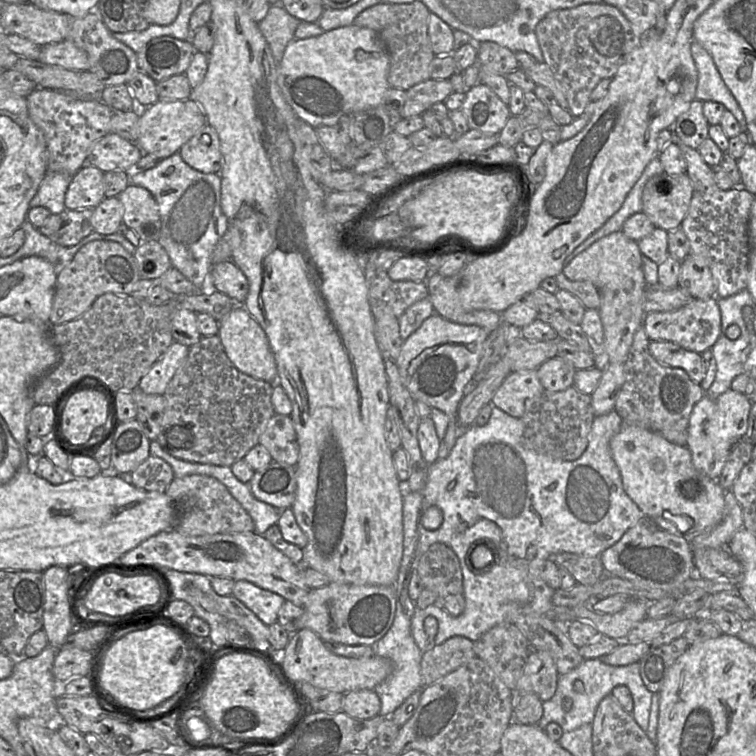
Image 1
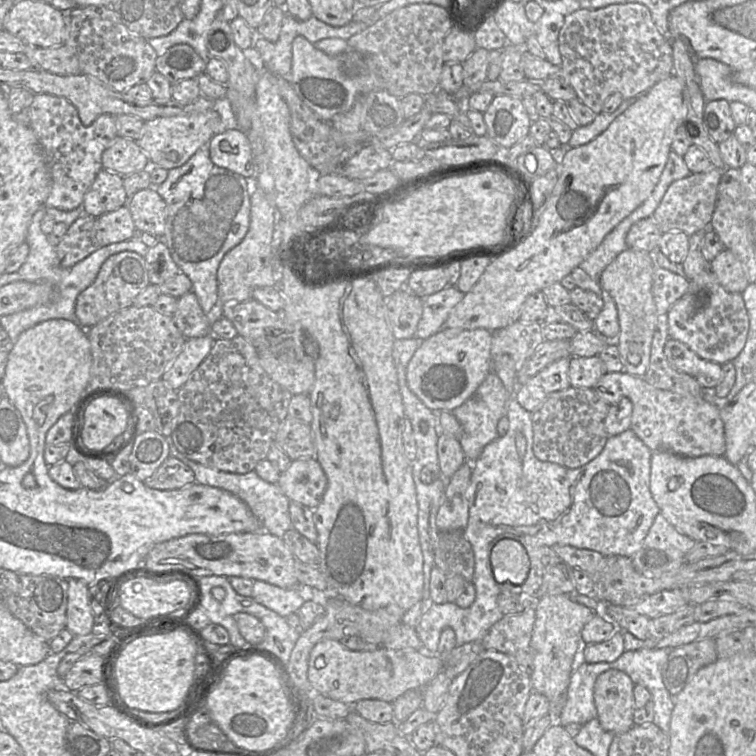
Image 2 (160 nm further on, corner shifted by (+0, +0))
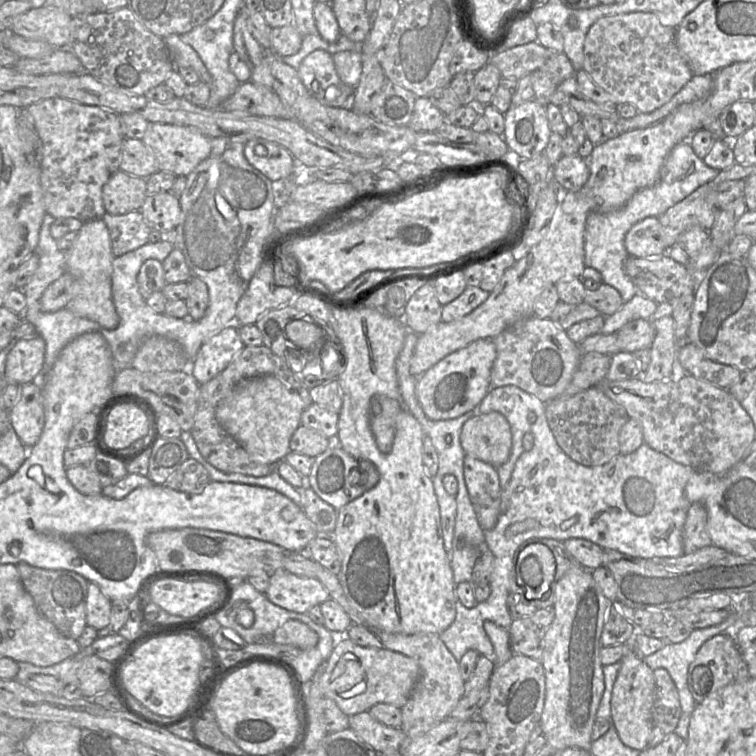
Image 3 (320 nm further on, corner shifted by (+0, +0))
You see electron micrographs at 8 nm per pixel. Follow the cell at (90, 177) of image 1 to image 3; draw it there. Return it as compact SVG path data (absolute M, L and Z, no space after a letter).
M118 170L102 187L106 213L127 214L139 211L146 196L146 179Z

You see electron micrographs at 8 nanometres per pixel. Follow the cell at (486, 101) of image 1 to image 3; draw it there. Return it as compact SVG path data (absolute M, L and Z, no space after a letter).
M530 100L511 106L504 117L502 137L510 154L516 154L522 159L543 154L552 134L544 103Z

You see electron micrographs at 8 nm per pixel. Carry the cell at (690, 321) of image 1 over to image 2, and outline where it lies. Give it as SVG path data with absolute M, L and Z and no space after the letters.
M711 269L690 281L688 293L666 313L669 338L684 343L705 360L720 365L732 362L744 348L750 327L741 293L726 291Z

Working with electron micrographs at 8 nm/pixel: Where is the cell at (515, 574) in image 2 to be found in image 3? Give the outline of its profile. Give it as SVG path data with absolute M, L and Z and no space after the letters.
M527 544L518 553L510 574L509 591L520 598L541 599L551 590L556 560L550 548L542 544Z

